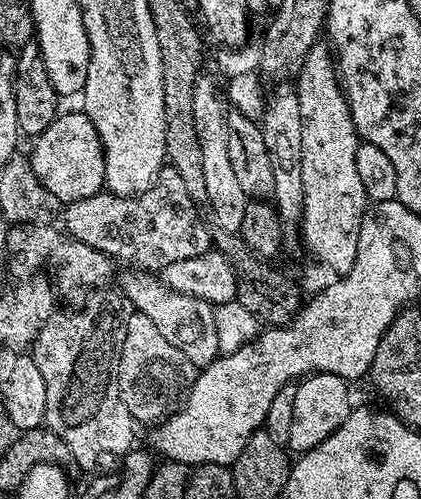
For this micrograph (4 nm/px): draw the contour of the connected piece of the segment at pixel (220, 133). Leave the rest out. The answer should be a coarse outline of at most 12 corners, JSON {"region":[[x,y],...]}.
{"region":[[195,84],[195,132],[216,229],[236,235],[246,194],[235,177],[227,106]]}

